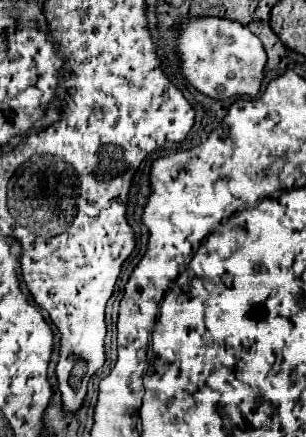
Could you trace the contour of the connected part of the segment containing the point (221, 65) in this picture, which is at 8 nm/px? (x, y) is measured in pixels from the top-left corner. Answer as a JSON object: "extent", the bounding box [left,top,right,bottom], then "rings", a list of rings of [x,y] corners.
{"extent":[179,18,267,98],"rings":[[[189,18],[179,28],[179,58],[187,80],[209,98],[255,96],[263,80],[267,54],[261,40],[243,24],[227,18]]]}

